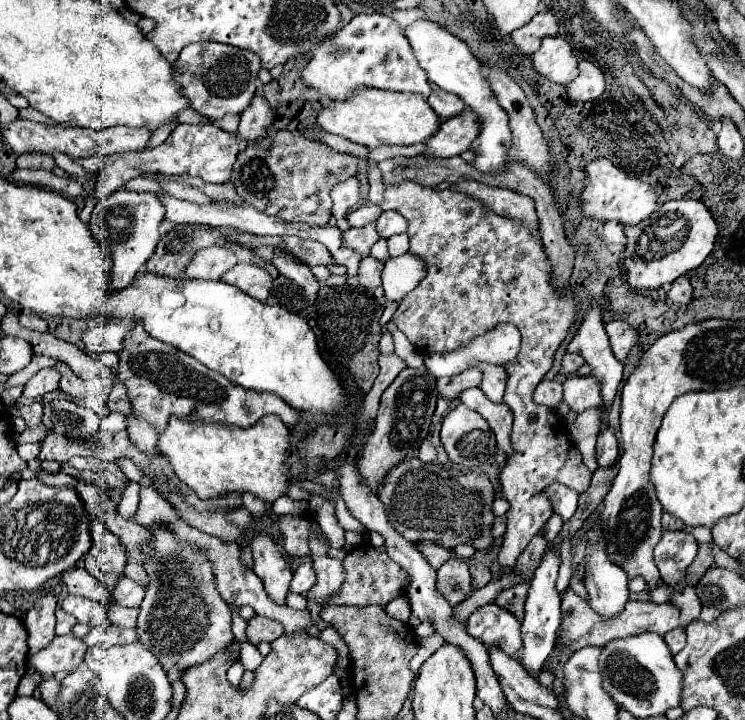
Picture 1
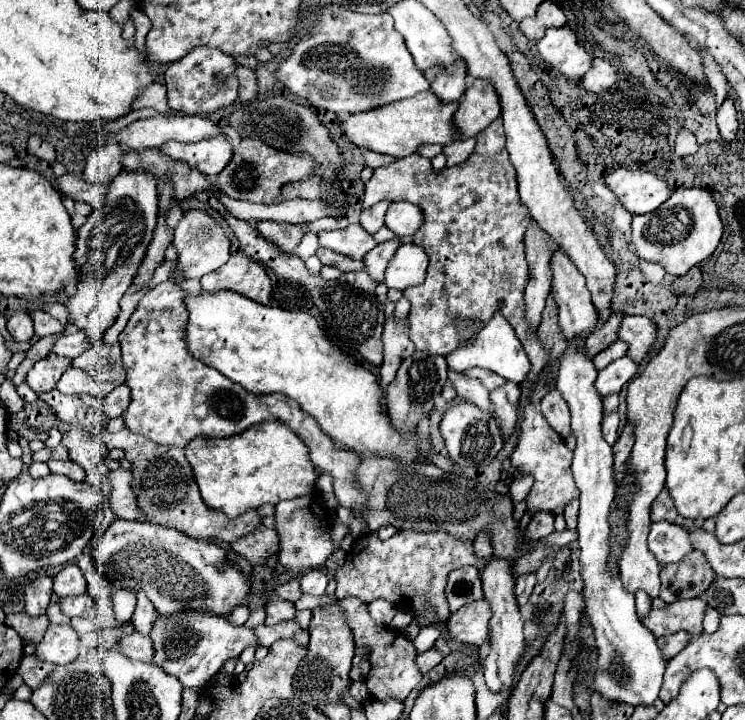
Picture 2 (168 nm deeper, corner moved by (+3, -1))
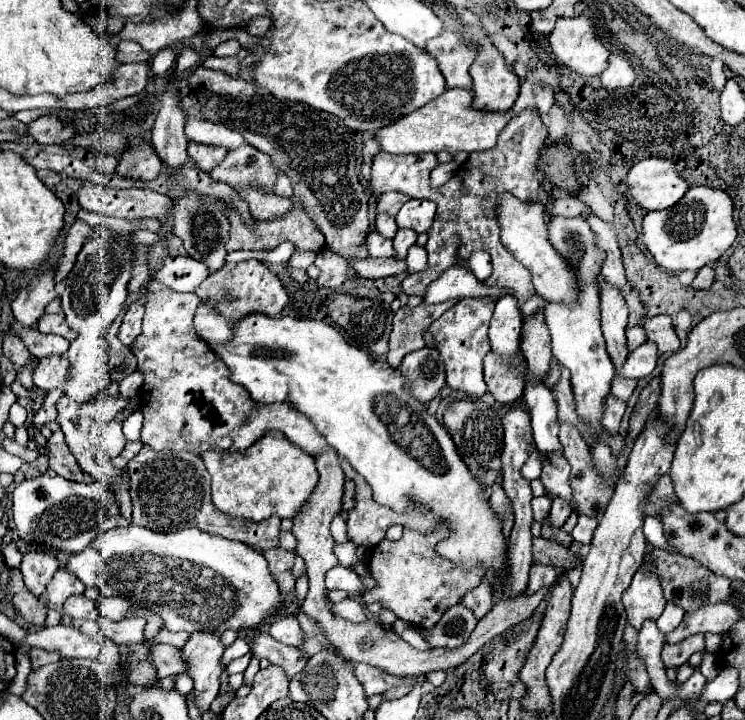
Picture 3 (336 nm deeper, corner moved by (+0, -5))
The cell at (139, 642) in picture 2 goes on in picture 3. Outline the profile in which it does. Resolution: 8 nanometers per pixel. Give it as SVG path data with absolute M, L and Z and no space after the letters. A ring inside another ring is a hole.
M162 643L152 647L152 663L158 671L158 679L168 675L180 675L188 669L188 665L184 665L186 661L180 657L180 649Z

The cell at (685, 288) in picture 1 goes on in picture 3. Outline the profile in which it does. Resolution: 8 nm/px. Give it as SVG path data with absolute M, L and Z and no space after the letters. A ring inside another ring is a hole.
M706 265L704 269L698 271L692 287L694 287L694 289L710 289L712 283L714 283L714 267L712 267L712 265Z

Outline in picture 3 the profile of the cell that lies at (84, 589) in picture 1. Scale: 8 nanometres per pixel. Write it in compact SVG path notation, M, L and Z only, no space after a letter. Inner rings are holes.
M58 569L52 581L46 585L46 597L48 597L48 603L60 609L68 597L80 595L84 593L84 589L86 587L78 581L78 577L72 577L72 573L68 573L66 569Z

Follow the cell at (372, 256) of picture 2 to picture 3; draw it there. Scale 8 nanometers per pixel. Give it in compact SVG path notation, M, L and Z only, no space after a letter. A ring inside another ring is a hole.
M398 229L394 237L394 249L396 257L406 257L406 251L416 243L416 233L412 229Z

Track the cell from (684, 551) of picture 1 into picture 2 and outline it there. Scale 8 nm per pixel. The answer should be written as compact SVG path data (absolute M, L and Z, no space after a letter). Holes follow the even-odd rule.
M659 521L651 525L649 539L647 539L649 551L657 557L659 565L679 563L687 553L693 551L689 531L681 525Z

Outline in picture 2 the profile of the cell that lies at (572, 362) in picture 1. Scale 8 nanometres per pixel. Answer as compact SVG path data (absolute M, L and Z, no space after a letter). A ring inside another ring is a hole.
M613 313L613 315L607 319L605 325L601 325L599 329L595 329L595 331L585 339L583 347L585 347L585 353L587 353L589 357L595 357L599 351L607 349L611 343L617 341L615 335L617 335L617 325L619 325L621 317L623 317L623 315Z

